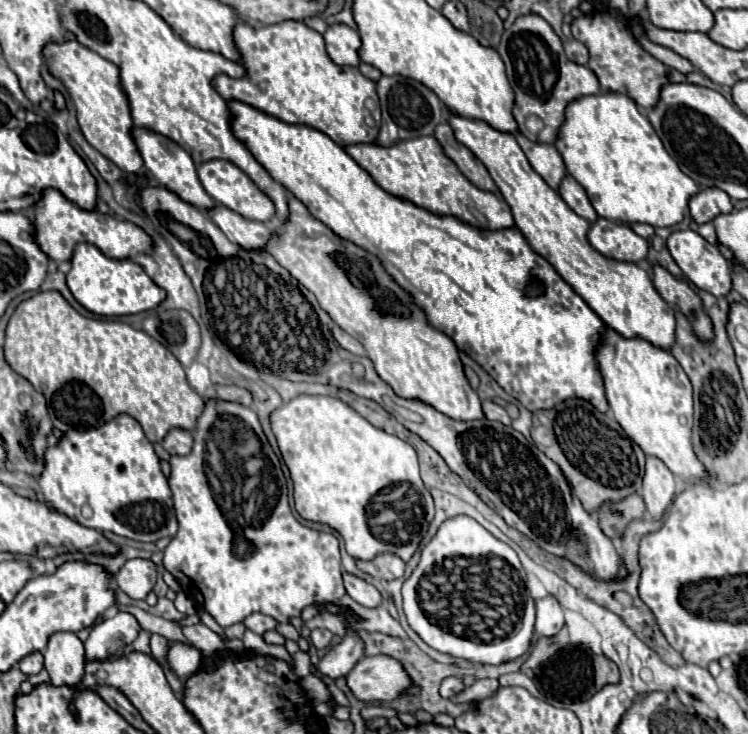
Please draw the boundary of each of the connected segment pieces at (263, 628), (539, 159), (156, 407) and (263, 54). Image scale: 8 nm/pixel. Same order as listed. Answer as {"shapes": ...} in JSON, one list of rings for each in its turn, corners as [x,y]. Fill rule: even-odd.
{"shapes":[[[[250,614],[246,620],[244,620],[244,626],[248,628],[248,630],[252,630],[254,634],[258,634],[258,636],[262,636],[264,632],[268,632],[268,630],[274,630],[276,628],[276,620],[274,618],[268,618],[268,616],[264,616],[264,614]]],[[[520,132],[516,134],[516,140],[518,140],[520,148],[524,150],[524,154],[526,154],[530,166],[534,168],[534,172],[540,174],[544,178],[544,182],[552,190],[558,190],[560,188],[560,182],[566,176],[566,166],[564,166],[564,160],[562,160],[560,152],[556,150],[556,146],[530,142]]],[[[38,292],[14,310],[6,328],[4,354],[12,370],[44,394],[52,422],[60,432],[68,432],[72,428],[98,428],[120,414],[128,414],[142,426],[146,438],[152,444],[158,444],[172,428],[194,432],[200,414],[204,412],[204,400],[188,386],[182,364],[168,348],[124,322],[80,316],[60,292]]],[[[292,20],[276,26],[238,24],[234,30],[234,42],[248,74],[238,80],[230,80],[228,76],[214,78],[214,86],[226,102],[238,100],[282,122],[306,124],[330,136],[342,148],[376,142],[380,108],[366,108],[368,98],[378,100],[376,84],[370,84],[358,68],[336,66],[328,58],[322,34]],[[368,118],[374,118],[374,128],[366,124]]]]}

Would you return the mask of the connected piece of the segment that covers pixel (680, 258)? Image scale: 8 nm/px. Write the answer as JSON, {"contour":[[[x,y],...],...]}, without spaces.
{"contour":[[[692,230],[672,232],[666,244],[668,244],[668,250],[670,250],[672,258],[680,266],[680,270],[688,276],[688,280],[696,288],[706,290],[714,296],[728,296],[730,294],[730,290],[732,290],[732,268],[730,268],[728,260],[722,256],[722,252],[716,246],[708,244],[700,234],[692,232]]]}

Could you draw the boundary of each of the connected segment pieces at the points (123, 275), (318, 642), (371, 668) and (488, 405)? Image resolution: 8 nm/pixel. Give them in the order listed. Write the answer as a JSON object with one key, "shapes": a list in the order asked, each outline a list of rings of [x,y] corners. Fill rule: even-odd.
{"shapes":[[[[78,244],[74,248],[74,256],[70,260],[72,268],[66,276],[68,288],[74,298],[90,312],[98,316],[124,316],[138,314],[150,308],[156,308],[164,298],[164,290],[152,282],[152,278],[132,260],[114,260],[106,258],[92,244]]],[[[312,630],[312,632],[310,632],[310,644],[312,644],[316,650],[328,648],[330,640],[332,640],[332,632],[328,632],[328,630]]],[[[364,656],[346,676],[346,684],[362,702],[392,702],[410,686],[400,662],[388,656]]],[[[484,400],[484,402],[482,402],[482,410],[484,410],[484,416],[486,416],[488,420],[496,420],[496,422],[502,422],[502,424],[506,424],[506,426],[512,424],[512,420],[510,420],[510,416],[506,414],[506,410],[504,410],[502,406],[490,402],[490,400]]]]}

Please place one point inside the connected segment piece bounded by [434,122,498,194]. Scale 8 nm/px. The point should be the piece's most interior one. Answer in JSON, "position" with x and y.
{"position":[468,164]}

